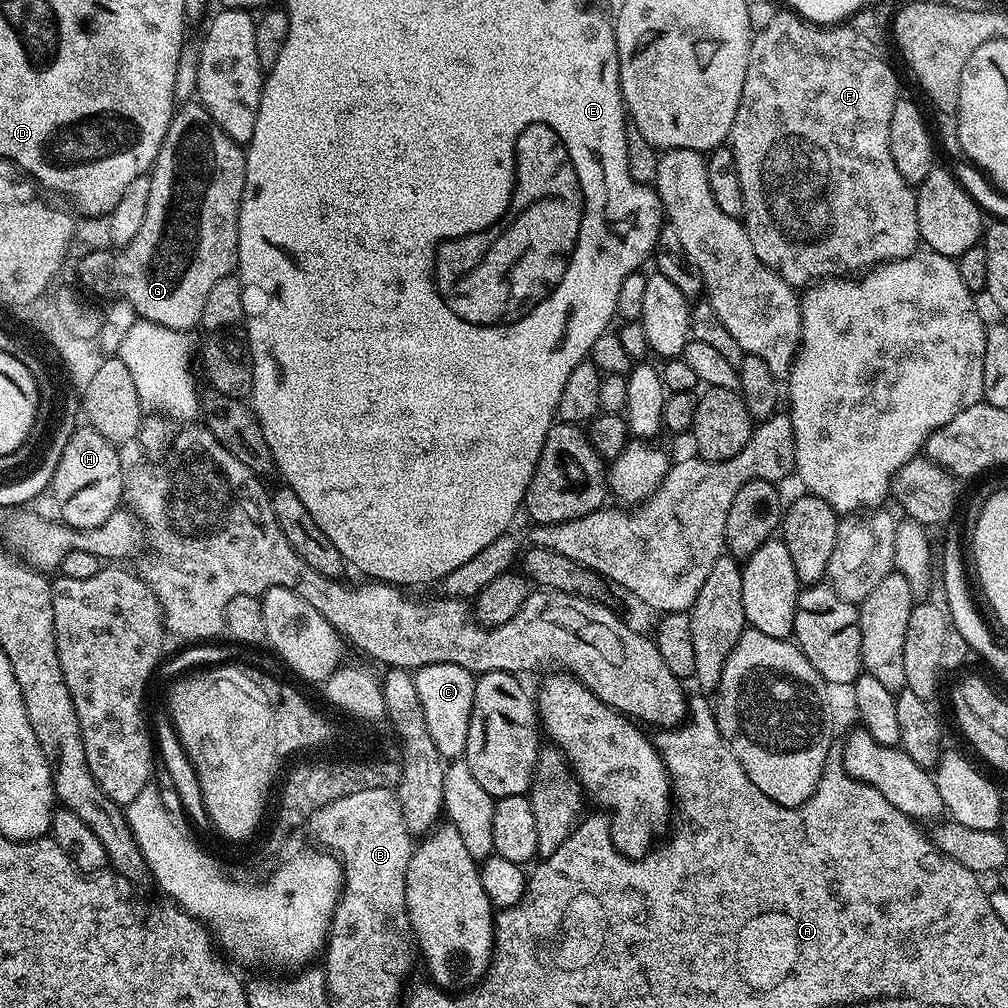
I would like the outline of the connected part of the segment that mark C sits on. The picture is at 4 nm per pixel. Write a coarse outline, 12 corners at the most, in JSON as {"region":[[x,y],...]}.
{"region":[[457,664],[415,669],[438,754],[463,757],[476,676]]}

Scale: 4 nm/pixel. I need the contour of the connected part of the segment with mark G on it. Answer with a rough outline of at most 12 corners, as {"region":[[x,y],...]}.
{"region":[[172,114],[141,229],[78,280],[195,329],[238,268],[245,149]]}

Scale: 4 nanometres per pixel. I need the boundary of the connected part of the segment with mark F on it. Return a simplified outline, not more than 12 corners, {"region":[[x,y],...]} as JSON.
{"region":[[777,11],[730,147],[790,285],[921,247],[902,92],[852,27]]}

